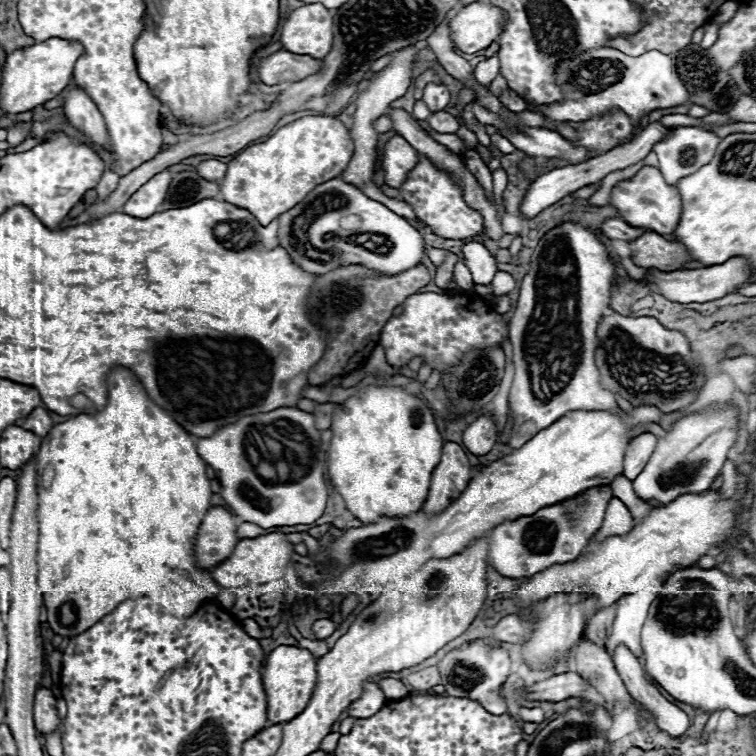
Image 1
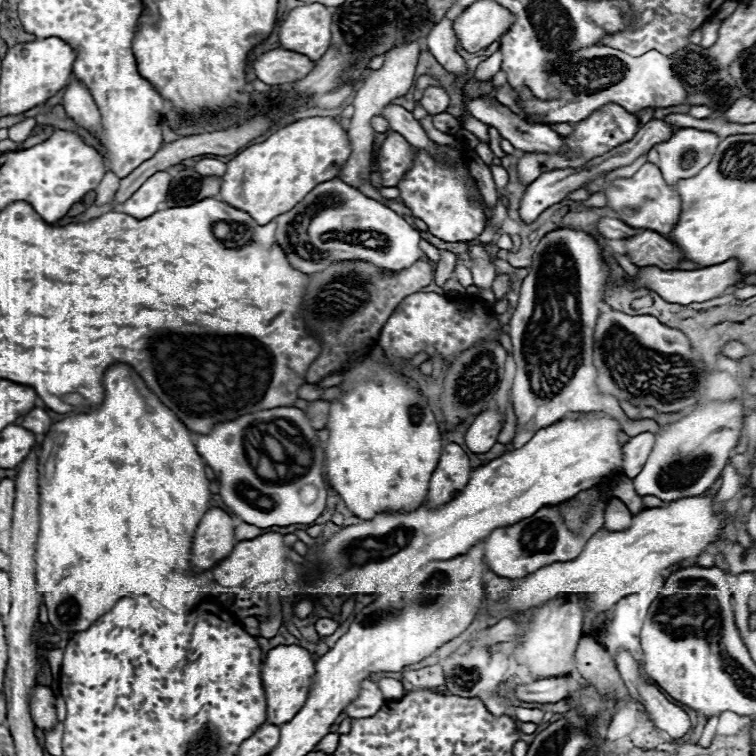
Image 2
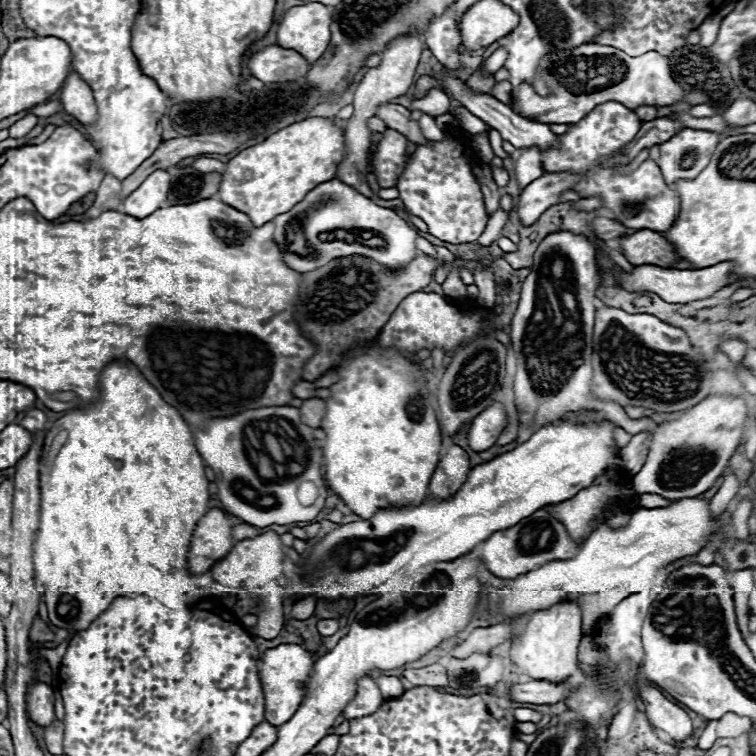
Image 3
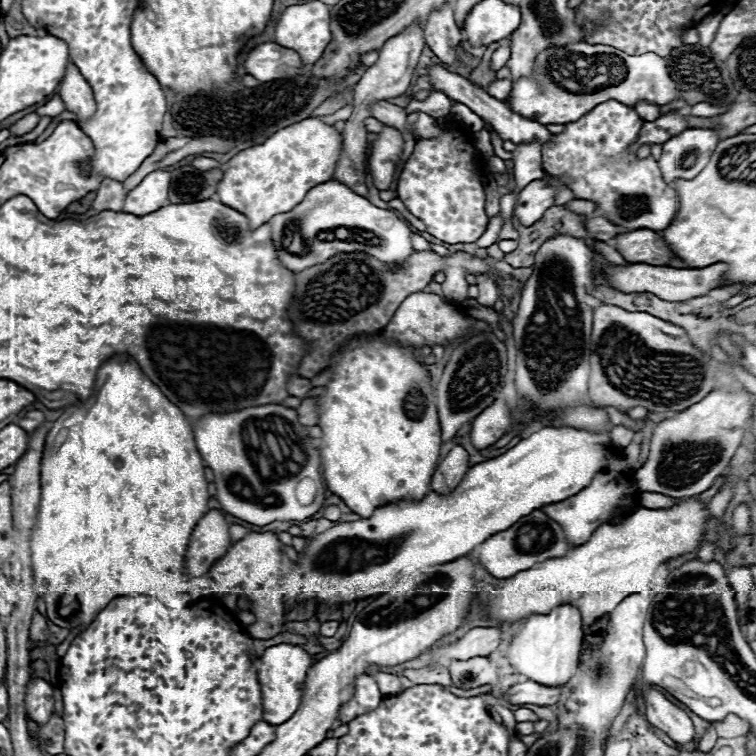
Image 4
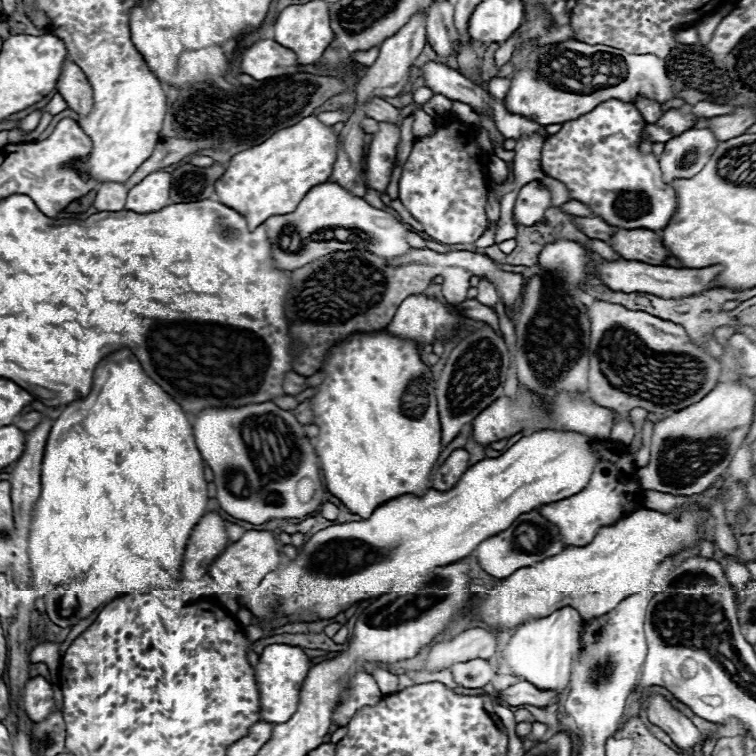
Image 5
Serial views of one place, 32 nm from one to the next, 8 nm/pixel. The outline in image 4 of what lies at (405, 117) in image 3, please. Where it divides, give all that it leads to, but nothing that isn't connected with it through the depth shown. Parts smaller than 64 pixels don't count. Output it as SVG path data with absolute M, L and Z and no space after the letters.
M380 100L378 104L372 104L370 114L372 114L376 120L380 120L380 122L384 122L384 124L388 124L388 126L394 126L394 128L398 128L398 130L404 130L404 122L406 122L406 116L408 116L408 114L404 112L404 108L394 106L394 104L390 104L390 102L384 102L384 100Z

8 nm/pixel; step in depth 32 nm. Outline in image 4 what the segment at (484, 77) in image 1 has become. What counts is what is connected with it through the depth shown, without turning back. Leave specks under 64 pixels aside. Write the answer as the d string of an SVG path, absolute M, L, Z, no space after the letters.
M500 46L500 48L492 54L492 68L494 68L494 70L500 70L500 68L506 64L508 58L510 58L510 46Z

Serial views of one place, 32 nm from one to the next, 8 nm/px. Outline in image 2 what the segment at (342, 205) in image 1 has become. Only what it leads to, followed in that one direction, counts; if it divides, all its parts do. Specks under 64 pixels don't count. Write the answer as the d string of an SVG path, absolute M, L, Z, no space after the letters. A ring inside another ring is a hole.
M334 178L328 182L318 184L302 202L298 202L290 212L284 212L276 218L276 240L278 246L286 252L286 258L292 268L298 268L304 274L312 274L318 270L324 270L328 264L336 260L368 260L370 264L376 264L382 270L398 272L402 268L408 268L412 262L424 256L424 252L418 248L420 234L416 228L412 228L402 216L398 216L394 210L382 206L376 200L366 198L356 188L344 184L342 180ZM326 232L374 232L380 234L382 244L378 248L366 248L362 244L348 244L344 240L320 240ZM310 252L316 252L318 256L312 258Z

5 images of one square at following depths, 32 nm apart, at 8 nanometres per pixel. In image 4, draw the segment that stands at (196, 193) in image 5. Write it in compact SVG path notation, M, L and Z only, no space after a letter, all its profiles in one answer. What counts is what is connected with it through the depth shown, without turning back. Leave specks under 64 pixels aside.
M182 166L172 170L172 186L170 186L170 202L172 204L188 204L194 200L206 200L216 194L216 184L222 178L220 168L212 168L200 172L194 166Z

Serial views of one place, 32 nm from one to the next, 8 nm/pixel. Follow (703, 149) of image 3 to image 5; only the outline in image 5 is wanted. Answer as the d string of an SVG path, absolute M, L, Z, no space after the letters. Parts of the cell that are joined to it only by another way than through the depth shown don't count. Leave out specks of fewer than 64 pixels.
M690 128L666 142L660 156L660 168L666 184L676 178L690 178L698 174L710 160L718 140L708 128Z

